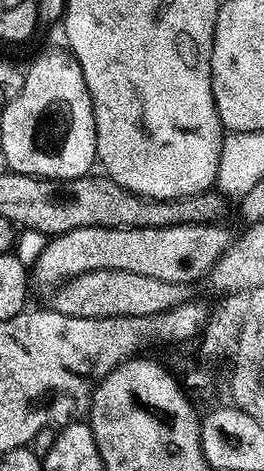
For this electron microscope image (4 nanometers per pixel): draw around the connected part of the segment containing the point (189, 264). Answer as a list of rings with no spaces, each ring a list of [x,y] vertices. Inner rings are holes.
[[[175,224],[165,228],[103,228],[102,226],[86,226],[78,230],[70,230],[61,236],[51,237],[48,244],[40,252],[40,257],[34,264],[34,280],[40,284],[55,285],[60,281],[90,270],[102,268],[126,270],[132,274],[146,274],[150,278],[158,278],[174,282],[175,284],[189,285],[199,276],[207,277],[216,265],[224,248],[230,242],[230,236],[223,232],[223,227],[214,224]]]

